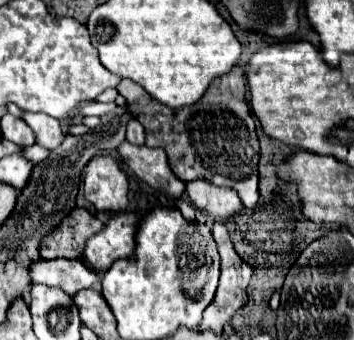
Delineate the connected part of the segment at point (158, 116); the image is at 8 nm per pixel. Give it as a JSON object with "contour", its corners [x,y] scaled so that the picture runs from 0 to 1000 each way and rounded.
{"contour":[[[669,194],[641,224],[607,229],[573,288],[540,318],[472,318],[432,294],[376,235],[342,235],[331,271],[359,294],[359,324],[387,347],[415,388],[415,429],[460,435],[472,447],[483,500],[506,529],[585,529],[607,547],[658,553],[692,612],[715,612],[732,582],[732,418],[720,353],[692,294],[686,206]]]}

